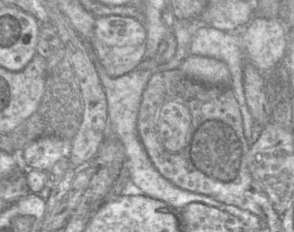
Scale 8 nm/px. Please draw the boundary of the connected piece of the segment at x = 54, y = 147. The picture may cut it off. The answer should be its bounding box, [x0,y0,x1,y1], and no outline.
[23,136,71,171]

